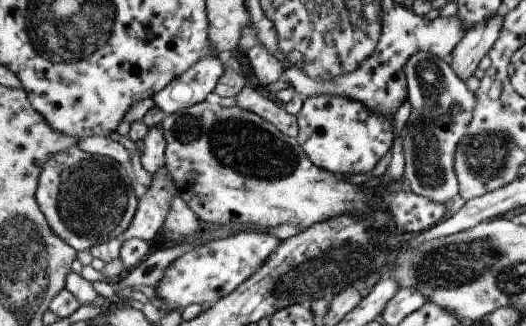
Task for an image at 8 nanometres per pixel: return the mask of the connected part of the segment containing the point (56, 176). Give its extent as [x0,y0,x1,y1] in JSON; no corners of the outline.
[37,144,139,257]

